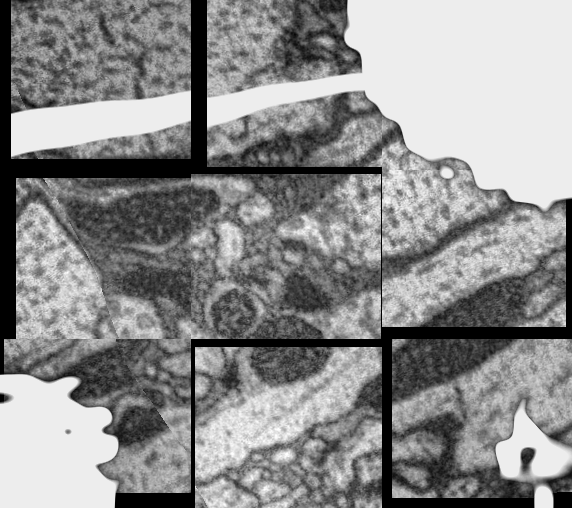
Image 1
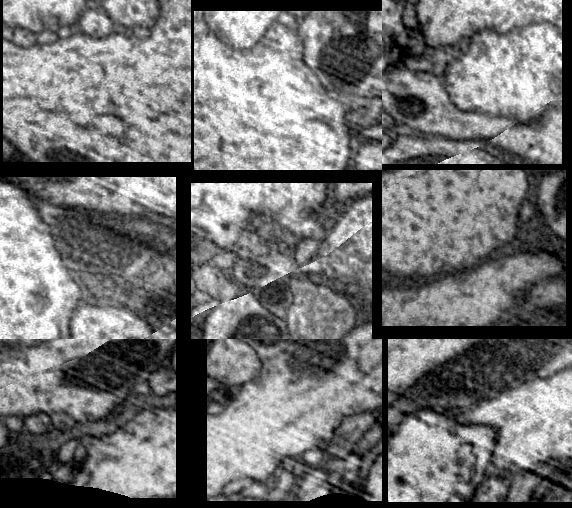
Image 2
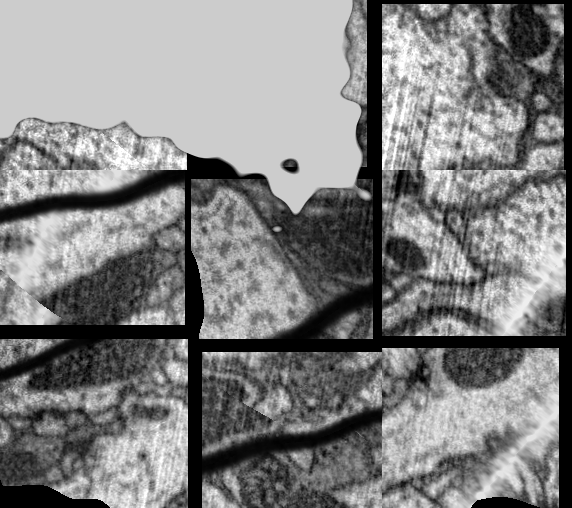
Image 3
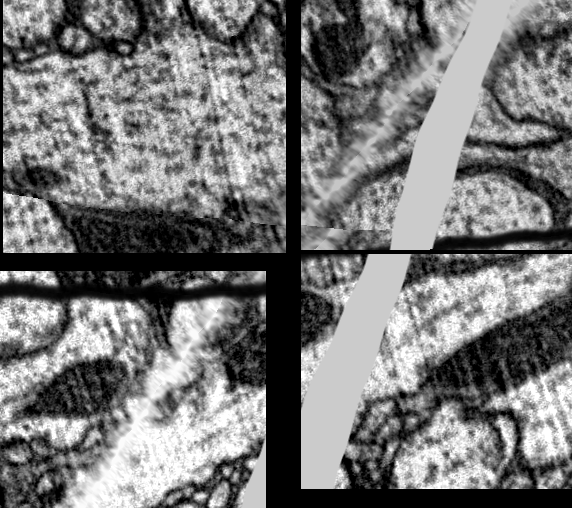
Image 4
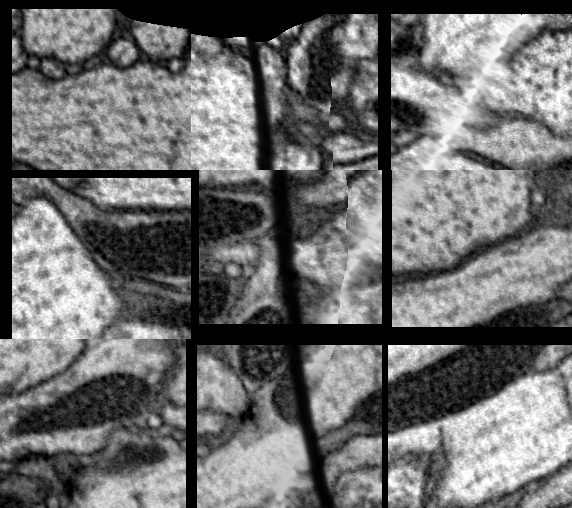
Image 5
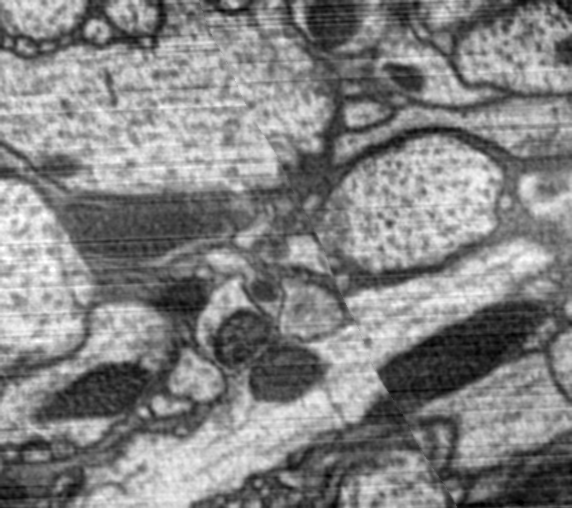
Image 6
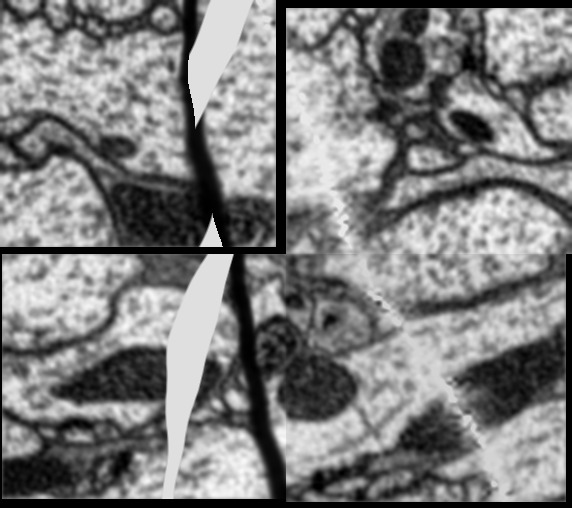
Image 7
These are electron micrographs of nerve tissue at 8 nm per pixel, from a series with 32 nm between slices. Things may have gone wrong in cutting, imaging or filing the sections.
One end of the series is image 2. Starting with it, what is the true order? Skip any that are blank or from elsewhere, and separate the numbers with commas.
2, 4, 6, 7, 3, 5, 1

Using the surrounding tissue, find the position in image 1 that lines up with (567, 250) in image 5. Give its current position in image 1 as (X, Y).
(543, 228)

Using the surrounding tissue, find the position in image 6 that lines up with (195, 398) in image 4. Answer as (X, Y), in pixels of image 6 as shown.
(220, 411)

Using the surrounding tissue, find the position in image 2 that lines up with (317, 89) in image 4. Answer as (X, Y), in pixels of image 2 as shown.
(324, 99)

